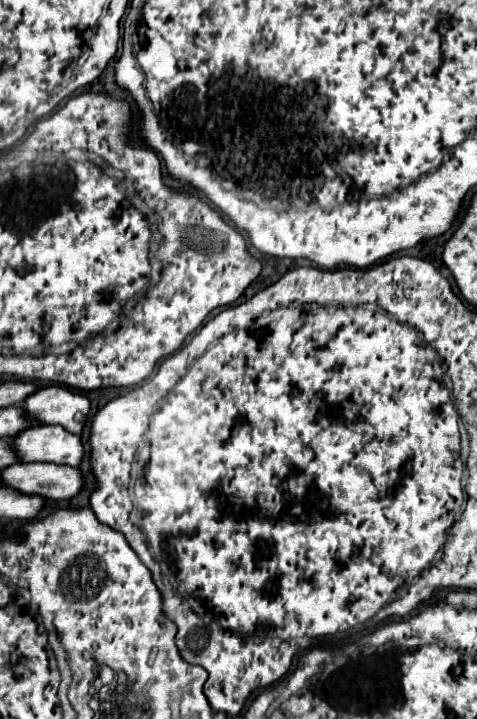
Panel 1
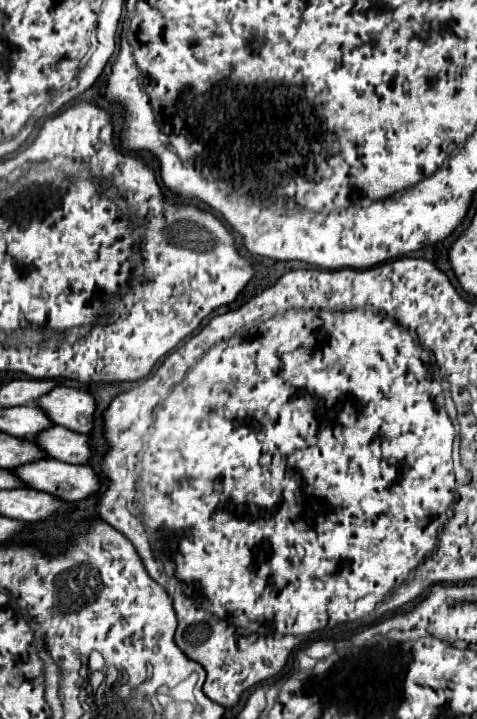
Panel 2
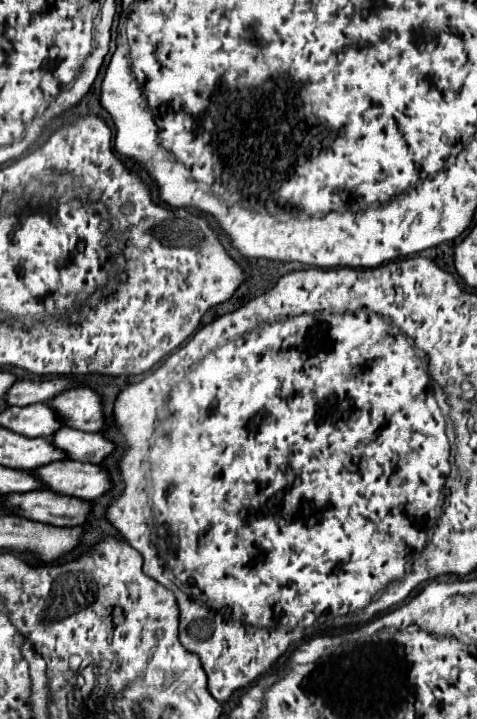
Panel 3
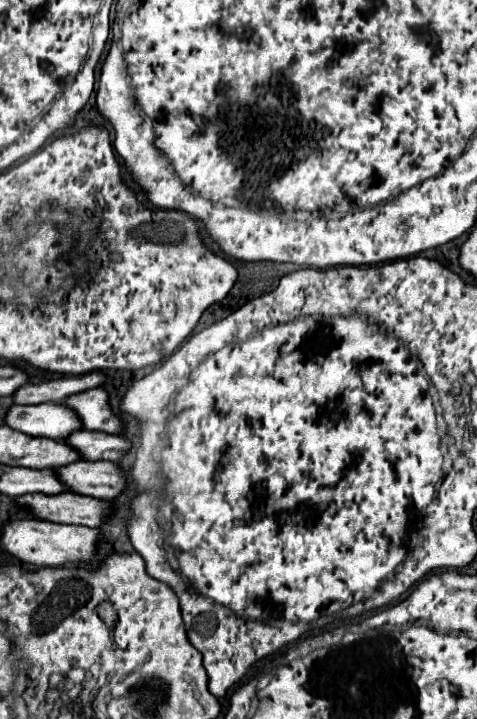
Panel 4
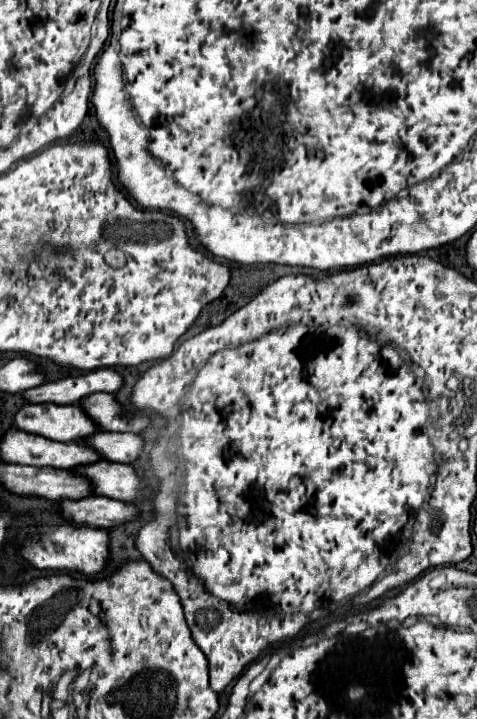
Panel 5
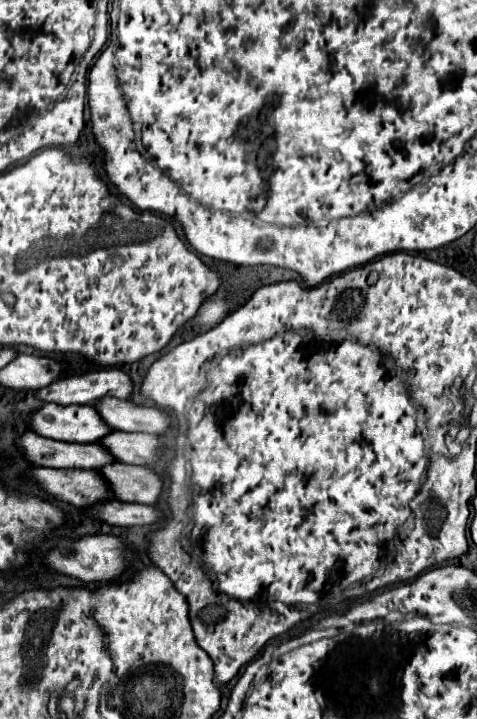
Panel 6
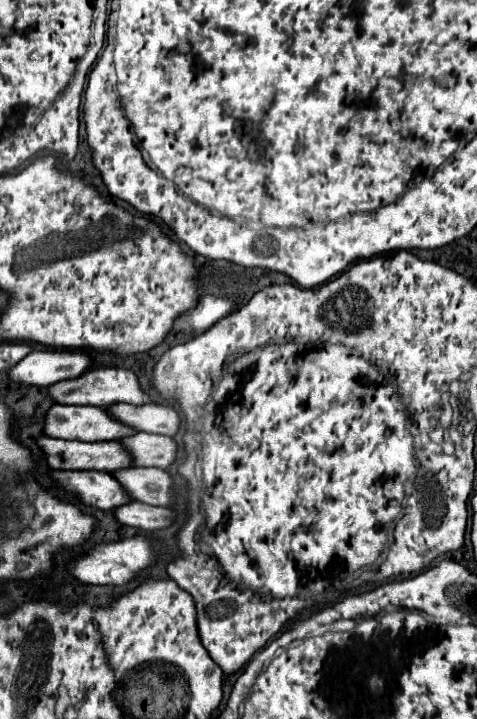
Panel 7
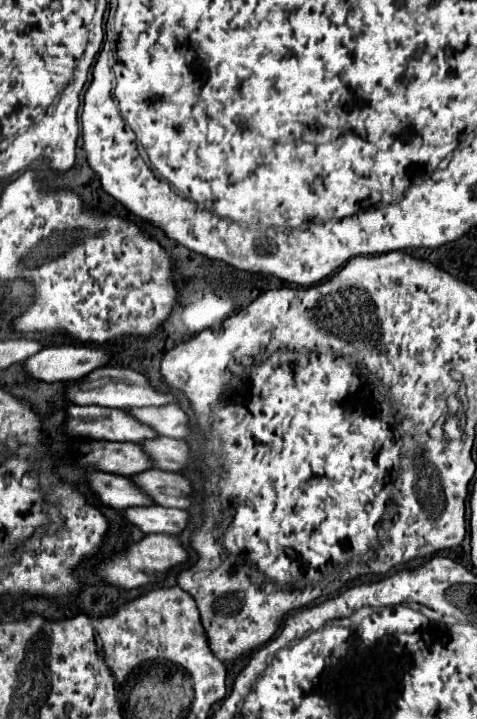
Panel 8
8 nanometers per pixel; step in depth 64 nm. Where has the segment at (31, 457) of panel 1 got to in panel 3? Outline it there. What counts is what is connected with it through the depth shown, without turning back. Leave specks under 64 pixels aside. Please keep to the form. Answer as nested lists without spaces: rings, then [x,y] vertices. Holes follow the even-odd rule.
[[[68,426],[56,432],[52,444],[60,444],[64,452],[70,452],[72,460],[92,462],[92,464],[100,464],[116,450],[116,444],[108,440],[104,434],[88,434]]]

